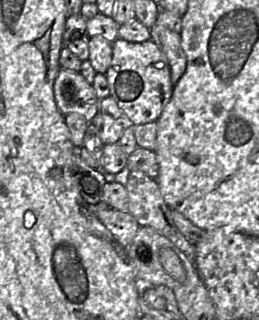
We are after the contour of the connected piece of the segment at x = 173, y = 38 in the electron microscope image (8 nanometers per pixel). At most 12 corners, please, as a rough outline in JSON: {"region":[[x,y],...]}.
{"region":[[157,23],[151,40],[167,56],[174,87],[187,66],[179,33]]}

